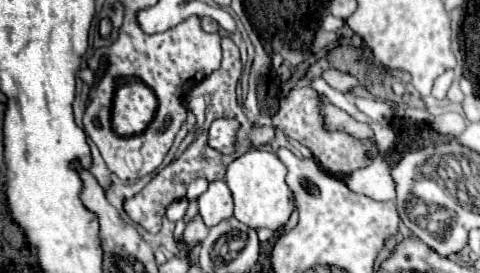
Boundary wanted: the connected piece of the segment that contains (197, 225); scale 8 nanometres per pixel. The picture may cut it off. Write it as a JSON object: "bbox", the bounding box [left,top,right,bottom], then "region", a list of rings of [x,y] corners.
{"bbox":[184,215,208,247],"region":[[[196,215],[188,225],[186,225],[186,231],[184,231],[184,241],[194,247],[196,243],[200,243],[204,237],[208,235],[208,227],[202,223],[200,215]]]}

